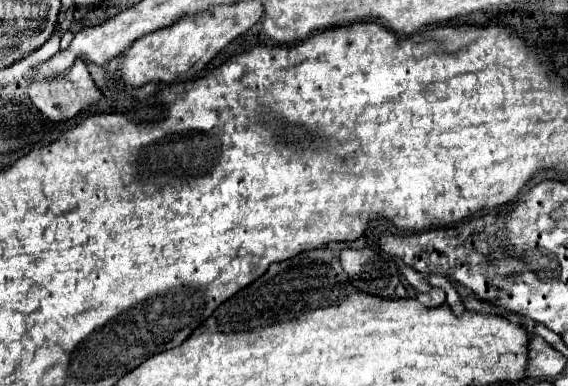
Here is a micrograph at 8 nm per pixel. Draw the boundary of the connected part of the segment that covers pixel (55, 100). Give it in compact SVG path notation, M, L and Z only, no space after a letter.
M77 60L63 84L51 84L51 88L35 84L35 88L29 88L29 98L51 122L65 122L77 116L83 108L97 104L103 94L83 60Z

